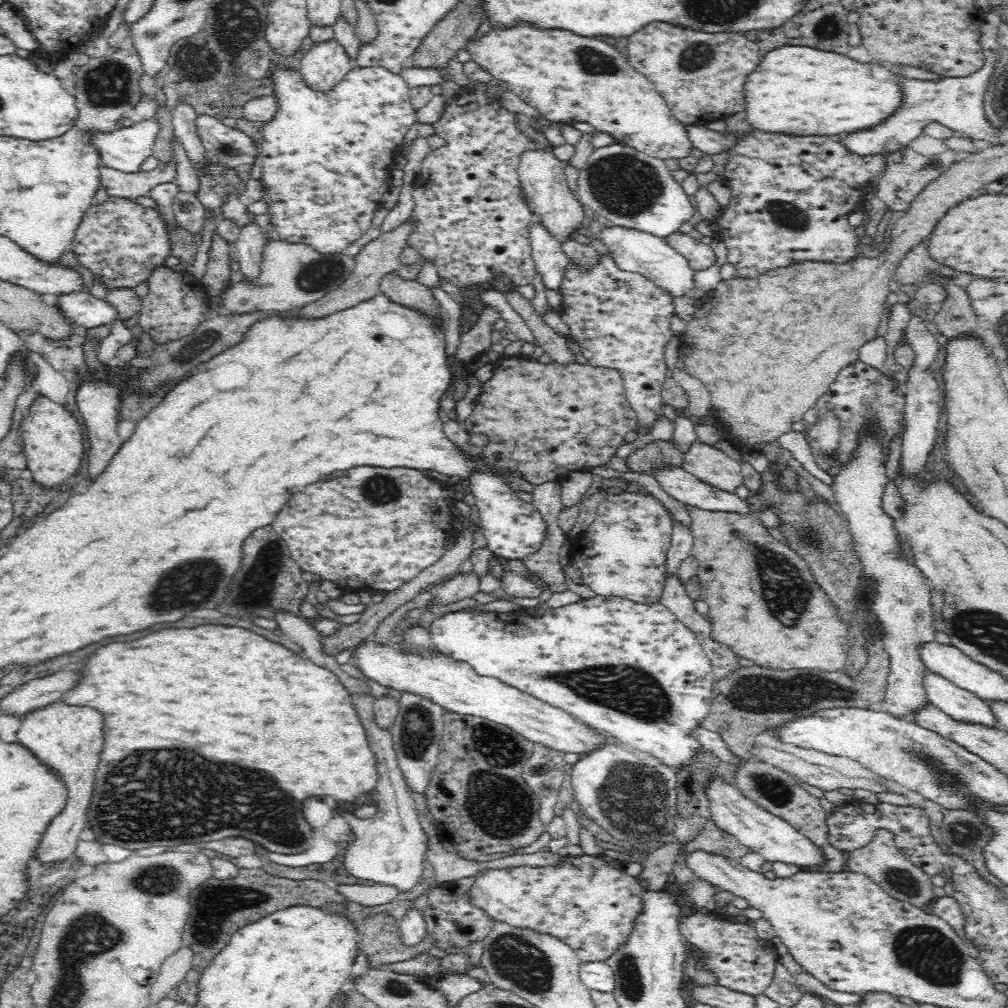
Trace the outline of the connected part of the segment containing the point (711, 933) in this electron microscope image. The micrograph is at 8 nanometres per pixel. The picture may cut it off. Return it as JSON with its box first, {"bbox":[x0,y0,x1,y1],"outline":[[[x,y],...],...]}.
{"bbox":[677,912,777,994],"outline":[[[696,912],[677,914],[679,938],[692,952],[686,960],[687,969],[702,968],[716,976],[721,985],[738,992],[753,994],[764,992],[771,983],[777,962],[777,956],[768,941],[760,939],[755,927],[748,923],[734,922],[729,917],[718,917],[715,913]]]}

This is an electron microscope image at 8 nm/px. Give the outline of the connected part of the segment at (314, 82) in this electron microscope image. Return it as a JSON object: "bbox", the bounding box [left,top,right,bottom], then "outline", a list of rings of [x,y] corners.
{"bbox":[297,39,354,92],"outline":[[[332,39],[314,43],[304,53],[297,71],[308,89],[328,92],[343,80],[352,67],[354,65],[349,62],[346,53]]]}

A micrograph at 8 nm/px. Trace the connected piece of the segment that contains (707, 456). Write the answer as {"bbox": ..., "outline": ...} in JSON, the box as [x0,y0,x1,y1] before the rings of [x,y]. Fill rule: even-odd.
{"bbox":[681,442,745,493],"outline":[[[695,442],[689,446],[688,452],[683,453],[683,463],[681,467],[690,474],[693,474],[698,480],[705,481],[707,485],[718,488],[724,492],[734,493],[738,486],[744,482],[743,473],[745,470],[741,462],[735,461],[724,451],[701,442]]]}

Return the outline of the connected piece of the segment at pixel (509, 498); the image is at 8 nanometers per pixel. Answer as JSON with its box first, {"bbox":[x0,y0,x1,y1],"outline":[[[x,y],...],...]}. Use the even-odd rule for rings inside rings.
{"bbox":[468,472,545,560],"outline":[[[474,472],[468,481],[470,492],[476,498],[473,508],[482,536],[486,538],[486,547],[502,558],[522,560],[522,556],[532,552],[543,539],[545,526],[541,516],[535,512],[534,506],[520,499],[516,492],[512,492],[501,478],[489,472]]]}

